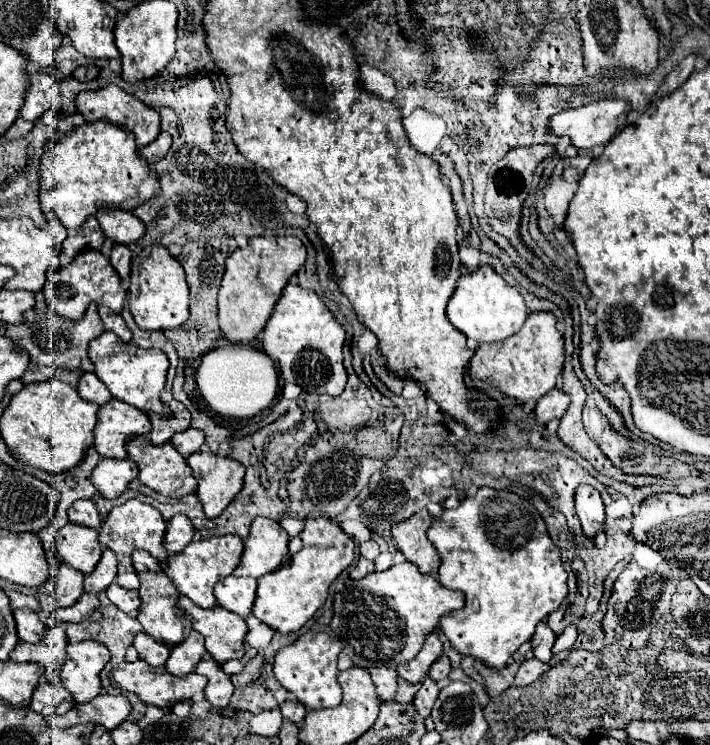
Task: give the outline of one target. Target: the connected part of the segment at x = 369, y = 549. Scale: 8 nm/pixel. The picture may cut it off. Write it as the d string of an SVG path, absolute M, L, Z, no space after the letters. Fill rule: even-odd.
M367 540L367 542L363 542L363 544L359 546L359 552L361 552L363 558L375 562L375 558L379 556L379 544L373 542L373 540Z

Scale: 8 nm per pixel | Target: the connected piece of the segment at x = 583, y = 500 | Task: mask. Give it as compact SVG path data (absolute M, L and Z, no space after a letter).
M579 486L575 494L575 508L583 524L583 534L593 540L597 536L595 524L605 522L605 506L599 492L591 486Z

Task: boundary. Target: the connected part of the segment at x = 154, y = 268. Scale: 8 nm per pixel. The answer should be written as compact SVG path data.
M147 246L131 270L129 310L141 330L169 330L181 326L189 318L189 288L183 266L165 246Z

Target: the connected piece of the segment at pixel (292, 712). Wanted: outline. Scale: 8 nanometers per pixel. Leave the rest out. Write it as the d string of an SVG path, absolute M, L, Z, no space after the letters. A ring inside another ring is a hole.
M283 702L279 710L281 710L283 718L287 718L295 724L301 724L303 718L305 718L305 712L307 712L307 708L301 702Z

